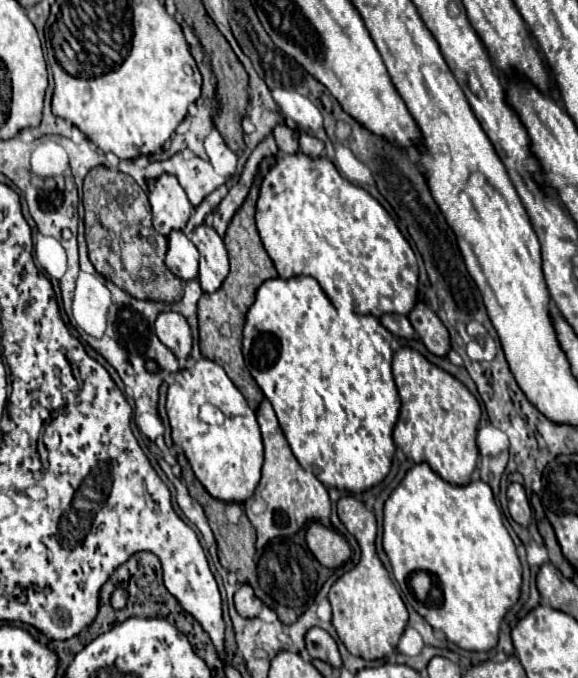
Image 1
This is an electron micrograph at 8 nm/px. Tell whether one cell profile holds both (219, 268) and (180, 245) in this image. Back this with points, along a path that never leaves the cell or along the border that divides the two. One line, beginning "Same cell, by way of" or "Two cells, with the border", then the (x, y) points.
Two cells, with the border (190, 237), (191, 242), (193, 242), (193, 244), (197, 247), (197, 250), (200, 254), (198, 279)

